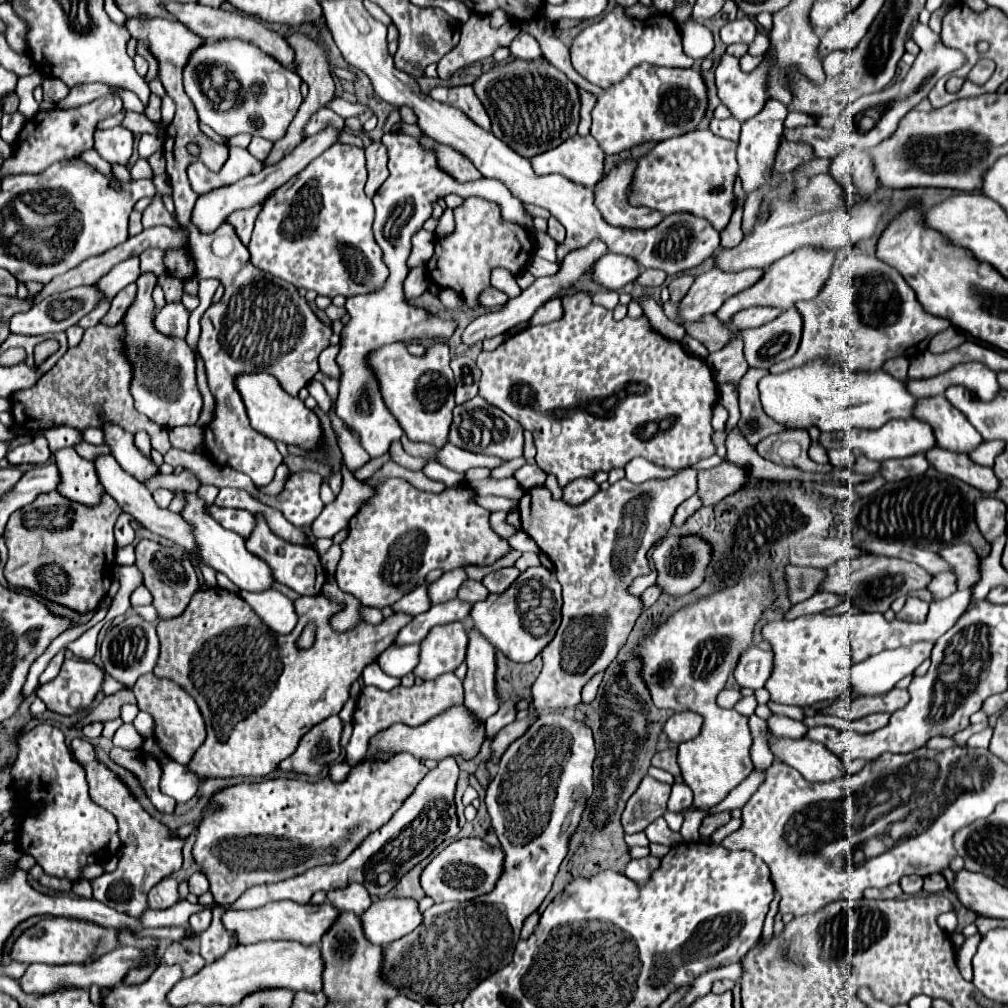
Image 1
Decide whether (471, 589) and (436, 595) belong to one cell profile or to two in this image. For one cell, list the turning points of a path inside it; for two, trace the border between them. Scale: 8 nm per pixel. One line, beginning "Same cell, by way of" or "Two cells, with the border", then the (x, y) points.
Two cells, with the border (457, 598), (459, 588), (462, 586), (462, 583), (464, 583), (464, 581), (467, 578)

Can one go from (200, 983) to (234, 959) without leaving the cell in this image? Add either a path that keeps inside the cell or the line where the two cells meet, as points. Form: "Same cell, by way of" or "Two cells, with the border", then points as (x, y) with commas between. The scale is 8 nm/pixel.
Same cell, by way of (219, 978)

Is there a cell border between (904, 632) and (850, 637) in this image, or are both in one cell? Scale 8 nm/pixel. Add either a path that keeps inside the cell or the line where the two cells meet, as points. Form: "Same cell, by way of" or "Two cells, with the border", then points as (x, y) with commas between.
Same cell, by way of (859, 634)

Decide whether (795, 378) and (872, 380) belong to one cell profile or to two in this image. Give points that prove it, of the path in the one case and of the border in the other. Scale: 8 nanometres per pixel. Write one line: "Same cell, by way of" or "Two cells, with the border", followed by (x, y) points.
Same cell, by way of (834, 394)

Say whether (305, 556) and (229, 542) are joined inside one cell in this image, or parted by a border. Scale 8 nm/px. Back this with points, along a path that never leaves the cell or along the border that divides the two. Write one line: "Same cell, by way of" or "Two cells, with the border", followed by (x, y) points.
Two cells, with the border (245, 540), (248, 551), (255, 553), (258, 557), (263, 557), (264, 561), (271, 565), (272, 575), (276, 578), (277, 582)

